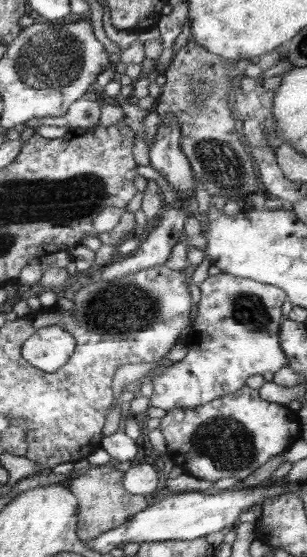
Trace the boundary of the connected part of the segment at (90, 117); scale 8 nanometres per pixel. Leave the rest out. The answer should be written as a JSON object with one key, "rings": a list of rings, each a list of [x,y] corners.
{"rings":[[[83,96],[70,106],[70,110],[61,117],[33,117],[26,121],[26,126],[56,126],[69,128],[92,128],[99,124],[102,102],[91,101]]]}

